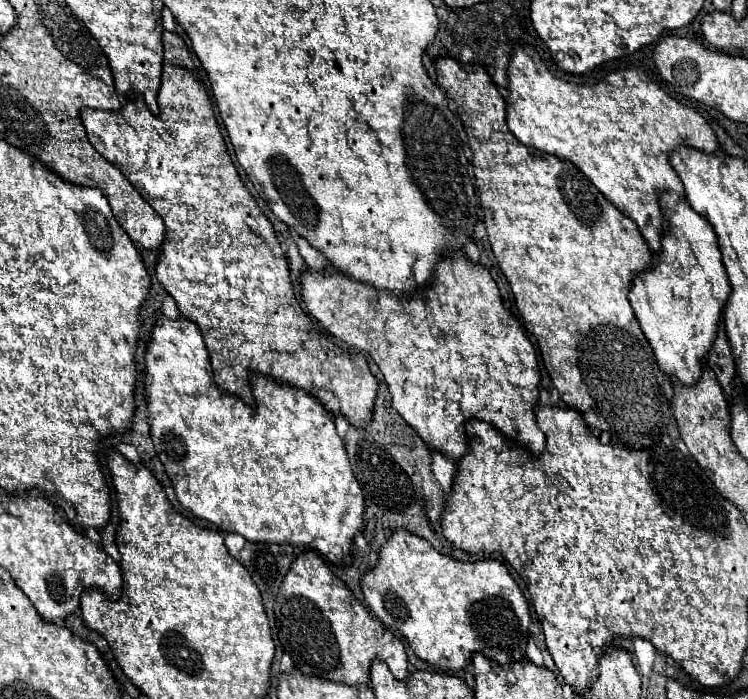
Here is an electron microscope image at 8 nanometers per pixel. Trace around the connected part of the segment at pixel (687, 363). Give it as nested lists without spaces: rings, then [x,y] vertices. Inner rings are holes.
[[[663,195],[659,201],[665,217],[663,249],[651,267],[635,277],[629,301],[665,375],[675,383],[695,385],[717,339],[717,327],[731,295],[731,283],[721,263],[717,235],[707,219],[683,199]]]

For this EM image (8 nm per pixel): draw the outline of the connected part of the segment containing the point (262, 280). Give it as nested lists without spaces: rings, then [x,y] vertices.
[[[165,31],[163,33],[163,47],[165,47],[165,57],[163,57],[163,83],[161,83],[161,89],[159,89],[159,115],[153,115],[151,111],[131,111],[131,101],[121,107],[121,111],[95,111],[95,109],[83,109],[81,111],[81,119],[83,119],[83,127],[87,131],[87,137],[91,141],[91,145],[109,161],[113,163],[115,167],[121,169],[121,173],[131,181],[131,185],[141,193],[141,197],[159,213],[159,217],[165,221],[165,227],[167,227],[167,233],[165,233],[165,241],[161,245],[161,253],[159,253],[159,261],[157,261],[157,279],[159,283],[165,287],[165,291],[175,299],[179,311],[183,317],[187,317],[189,321],[193,321],[201,333],[203,333],[203,339],[205,339],[205,345],[207,345],[207,351],[209,351],[209,357],[211,357],[211,365],[213,365],[213,379],[215,383],[237,395],[239,399],[243,399],[247,405],[255,405],[255,397],[253,397],[253,391],[251,391],[251,383],[249,383],[249,377],[253,373],[257,375],[265,375],[265,377],[271,377],[279,383],[285,383],[285,385],[291,385],[291,387],[297,387],[297,389],[303,389],[307,391],[309,395],[317,397],[321,401],[321,405],[333,415],[343,415],[353,427],[367,427],[367,423],[371,423],[371,411],[373,411],[373,405],[375,405],[375,399],[377,399],[377,389],[379,389],[379,381],[375,379],[375,375],[369,371],[367,367],[367,361],[363,355],[359,353],[349,353],[337,345],[333,345],[317,327],[315,323],[311,321],[311,317],[303,311],[303,307],[299,305],[295,293],[293,293],[293,285],[291,285],[291,273],[289,273],[289,263],[287,263],[287,255],[285,251],[281,249],[281,243],[275,235],[275,229],[271,225],[271,221],[263,215],[263,211],[259,209],[257,201],[253,199],[253,195],[249,193],[249,189],[243,185],[229,153],[227,153],[227,147],[225,147],[225,139],[221,135],[221,127],[215,119],[215,111],[213,111],[213,101],[209,99],[209,91],[205,87],[205,81],[201,75],[195,75],[197,67],[195,67],[195,61],[193,57],[189,55],[189,49],[185,45],[185,41],[177,35],[177,33],[169,33]]]

